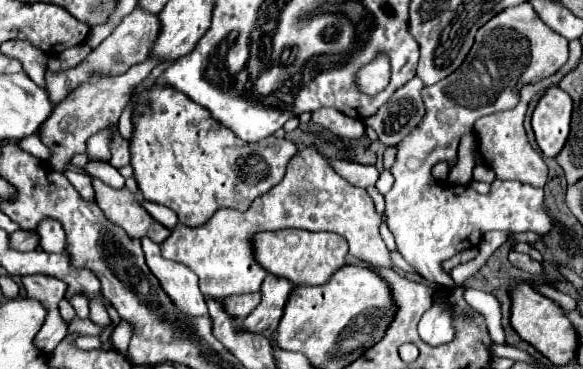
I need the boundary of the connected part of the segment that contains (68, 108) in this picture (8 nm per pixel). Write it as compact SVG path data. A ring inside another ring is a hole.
M145 60L145 62L129 68L125 74L121 74L117 78L93 78L91 82L87 82L87 84L79 86L75 92L71 92L71 96L67 96L67 100L63 100L63 104L57 104L53 108L51 116L47 118L47 124L43 124L43 128L41 128L41 142L53 152L53 156L49 160L53 170L63 172L65 166L69 164L69 160L73 158L73 154L85 152L85 140L91 134L95 134L119 120L133 90L149 76L149 72L155 66L157 64L147 64L147 60Z

